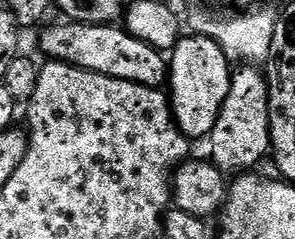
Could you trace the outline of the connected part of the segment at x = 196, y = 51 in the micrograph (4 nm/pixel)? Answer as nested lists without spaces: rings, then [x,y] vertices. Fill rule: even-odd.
[[[195,34],[178,39],[167,59],[167,94],[177,128],[189,140],[204,140],[215,129],[219,109],[227,101],[230,74],[231,61],[214,39]]]

